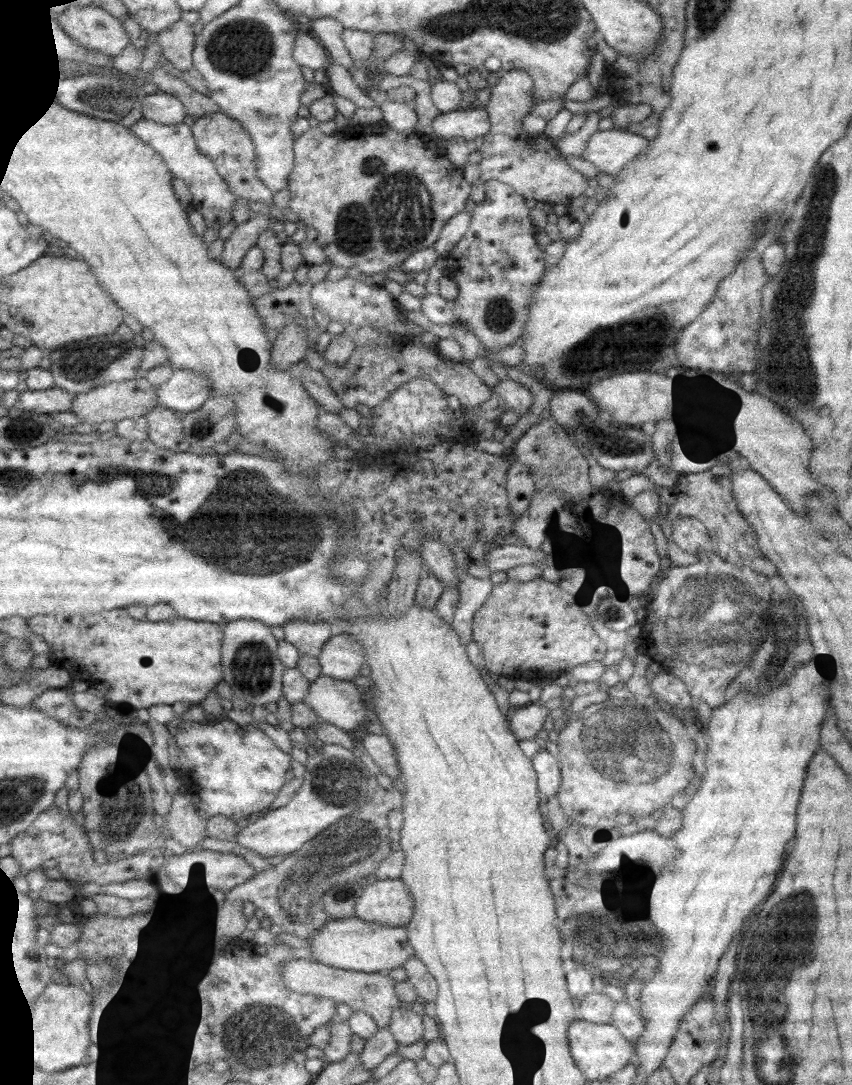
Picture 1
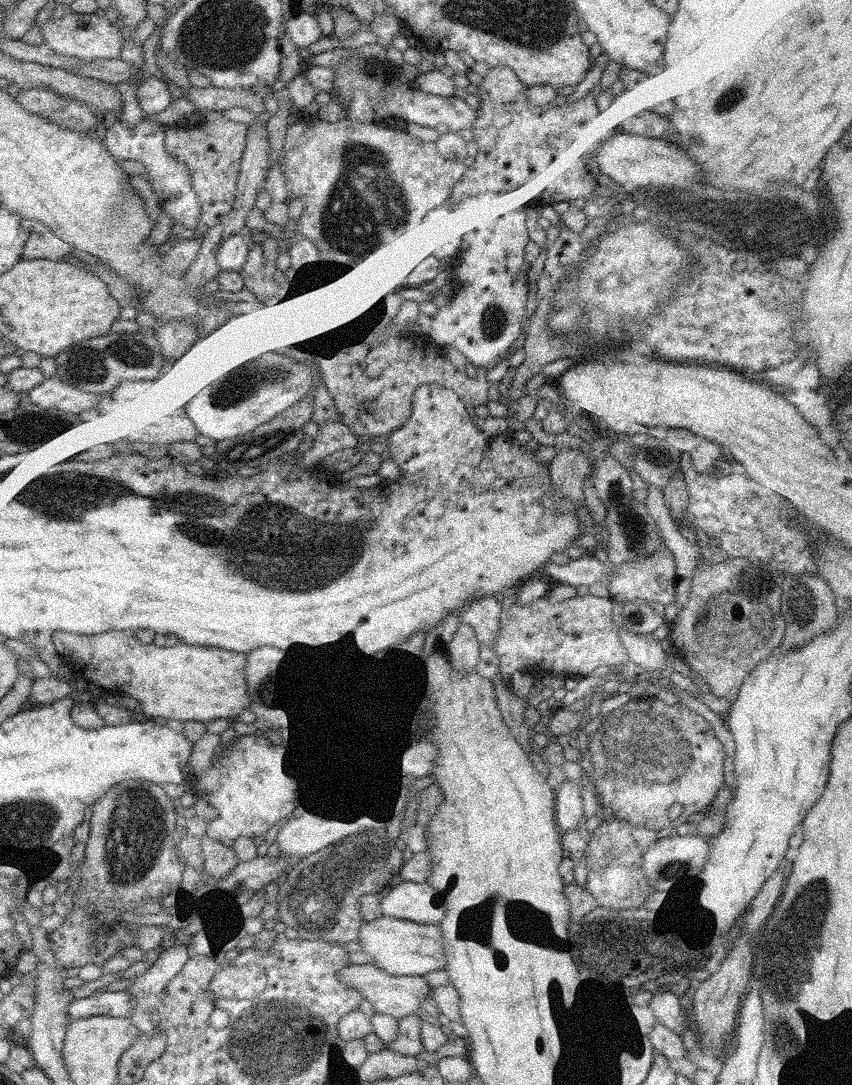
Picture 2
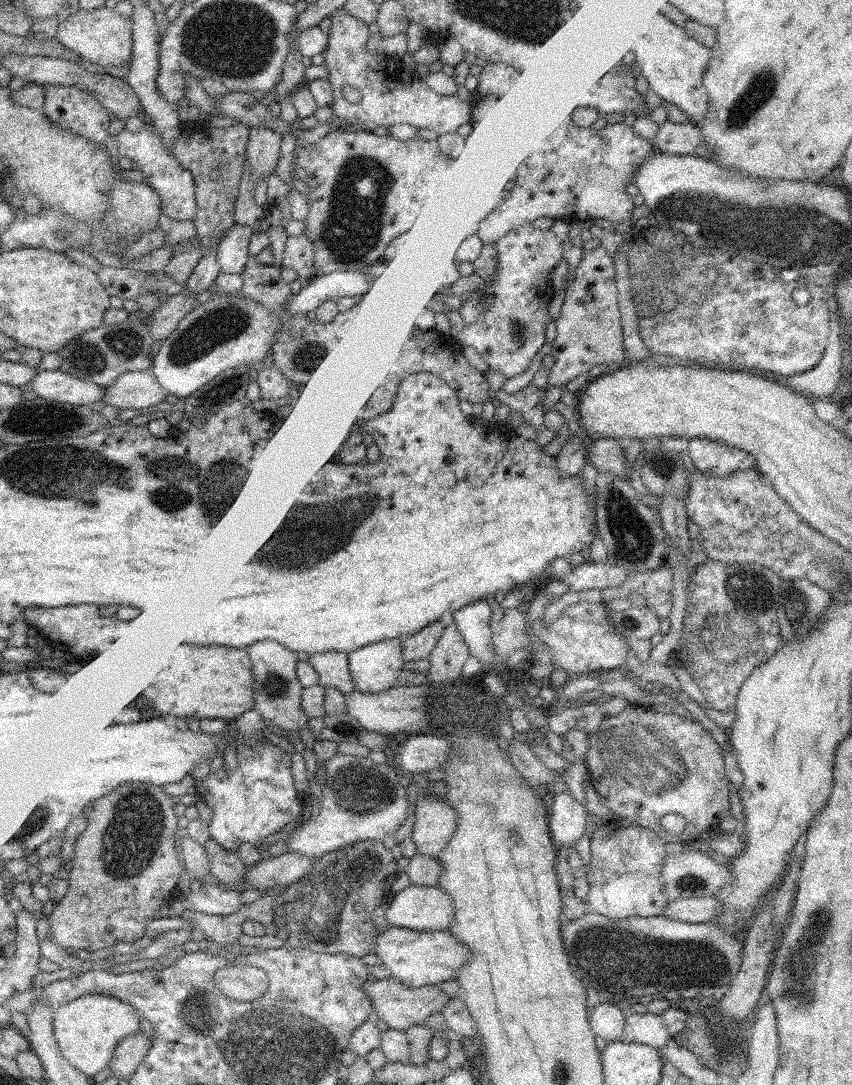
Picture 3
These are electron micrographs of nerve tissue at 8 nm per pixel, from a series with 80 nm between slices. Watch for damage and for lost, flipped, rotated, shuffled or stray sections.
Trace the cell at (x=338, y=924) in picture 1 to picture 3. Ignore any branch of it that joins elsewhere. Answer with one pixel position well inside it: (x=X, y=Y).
(x=417, y=958)

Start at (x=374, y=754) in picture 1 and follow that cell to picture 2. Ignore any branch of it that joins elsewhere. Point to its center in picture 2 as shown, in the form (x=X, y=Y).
(x=417, y=759)

